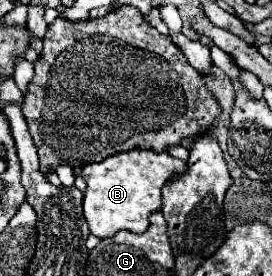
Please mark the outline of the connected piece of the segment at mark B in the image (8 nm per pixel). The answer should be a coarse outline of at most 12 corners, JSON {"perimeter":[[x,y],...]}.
{"perimeter":[[141,149],[83,167],[99,239],[147,231],[161,189],[187,171]]}

